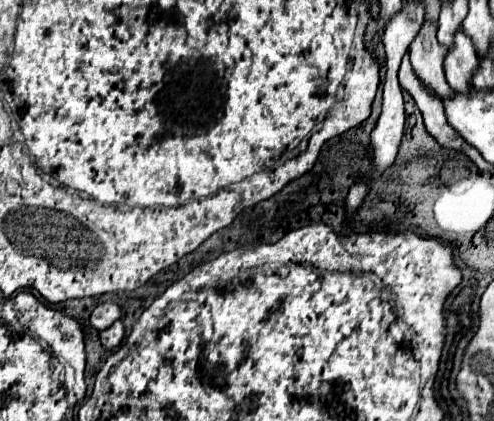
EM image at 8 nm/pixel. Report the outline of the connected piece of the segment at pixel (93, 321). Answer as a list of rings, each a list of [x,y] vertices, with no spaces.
[[[103,302],[103,304],[97,304],[95,310],[91,312],[89,324],[95,330],[105,330],[119,318],[121,318],[121,308],[115,302]]]

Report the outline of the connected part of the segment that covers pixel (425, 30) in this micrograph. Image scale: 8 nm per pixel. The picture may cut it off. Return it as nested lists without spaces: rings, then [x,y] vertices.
[[[425,20],[417,38],[409,48],[409,56],[413,70],[421,78],[421,82],[429,90],[433,90],[439,98],[443,98],[445,94],[449,96],[453,90],[449,88],[443,72],[443,58],[447,54],[447,48],[437,42],[435,32],[437,32],[437,24]]]

